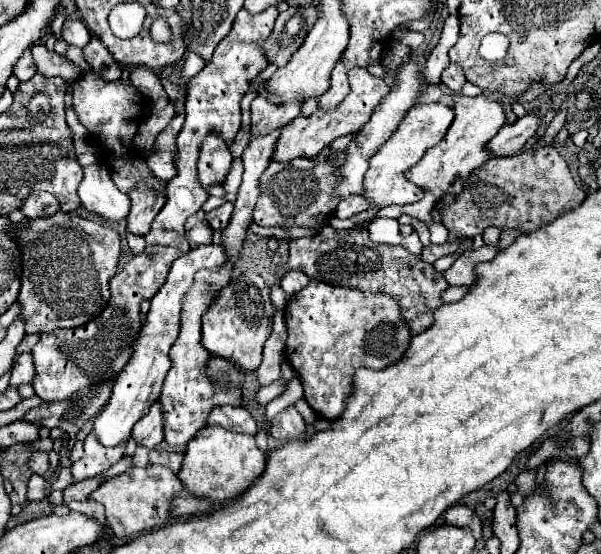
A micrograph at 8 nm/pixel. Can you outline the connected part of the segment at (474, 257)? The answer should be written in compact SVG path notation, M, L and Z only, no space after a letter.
M481 247L481 249L475 249L475 251L465 251L459 255L459 259L447 269L443 271L443 277L449 285L473 285L475 283L475 275L473 275L473 267L477 263L483 263L483 261L491 261L493 257L497 255L497 247Z

